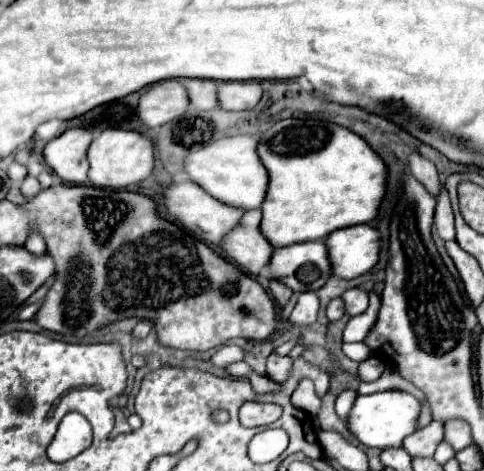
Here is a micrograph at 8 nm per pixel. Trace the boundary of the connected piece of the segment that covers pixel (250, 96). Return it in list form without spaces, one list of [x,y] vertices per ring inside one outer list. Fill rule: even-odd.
[[[228,82],[220,86],[220,104],[224,110],[250,110],[262,98],[260,82]]]

